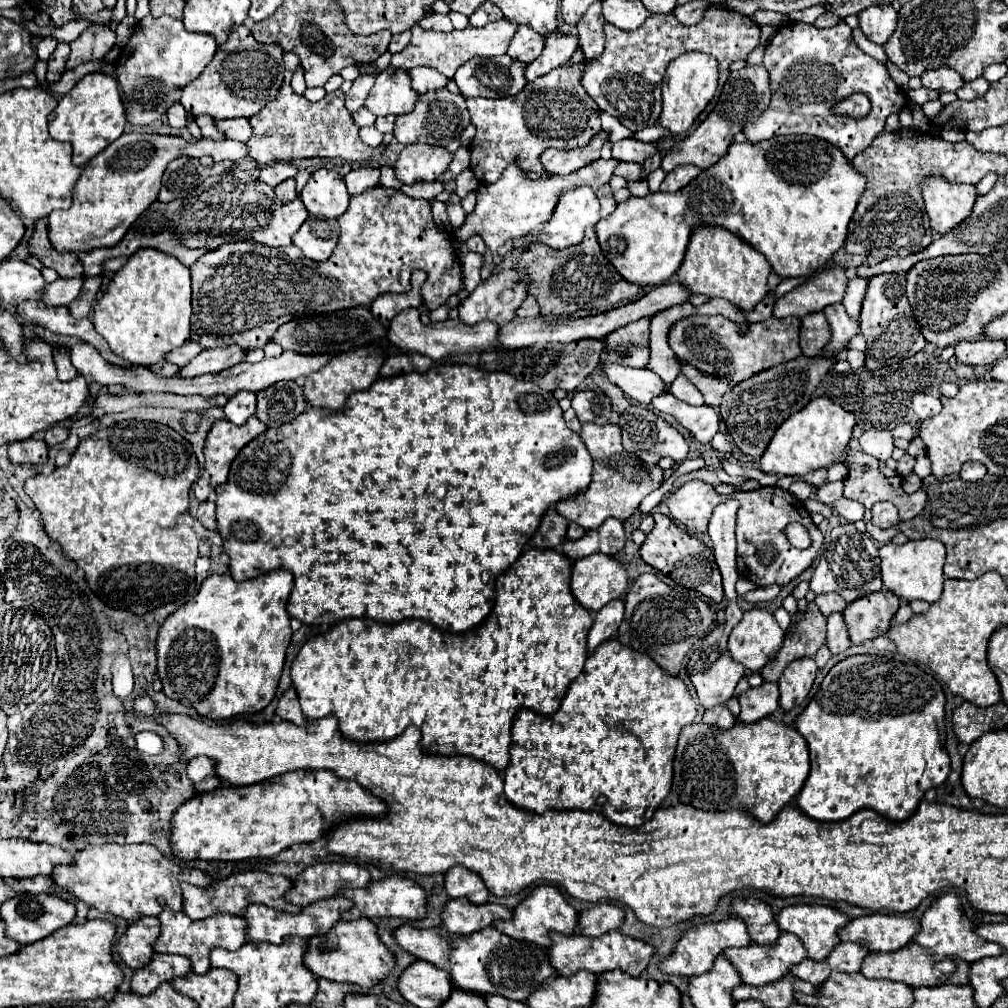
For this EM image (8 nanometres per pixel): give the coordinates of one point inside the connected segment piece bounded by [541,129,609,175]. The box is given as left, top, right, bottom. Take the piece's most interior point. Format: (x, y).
(559, 162)

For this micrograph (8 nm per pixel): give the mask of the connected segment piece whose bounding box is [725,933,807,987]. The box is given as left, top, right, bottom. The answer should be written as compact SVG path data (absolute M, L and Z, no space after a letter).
M781 933L773 945L749 945L733 947L725 951L727 959L733 961L745 985L767 985L789 975L789 969L807 959L807 949L801 939L793 933Z

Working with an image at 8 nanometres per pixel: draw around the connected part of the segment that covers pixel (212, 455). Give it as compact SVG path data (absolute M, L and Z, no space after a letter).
M253 415L245 425L233 425L221 419L213 425L205 443L205 473L211 477L211 485L223 485L227 481L229 467L237 453L267 427Z

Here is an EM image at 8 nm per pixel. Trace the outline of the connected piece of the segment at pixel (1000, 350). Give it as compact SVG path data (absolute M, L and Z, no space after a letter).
M961 341L955 345L955 357L965 365L993 365L1005 355L1007 347L1001 341Z

